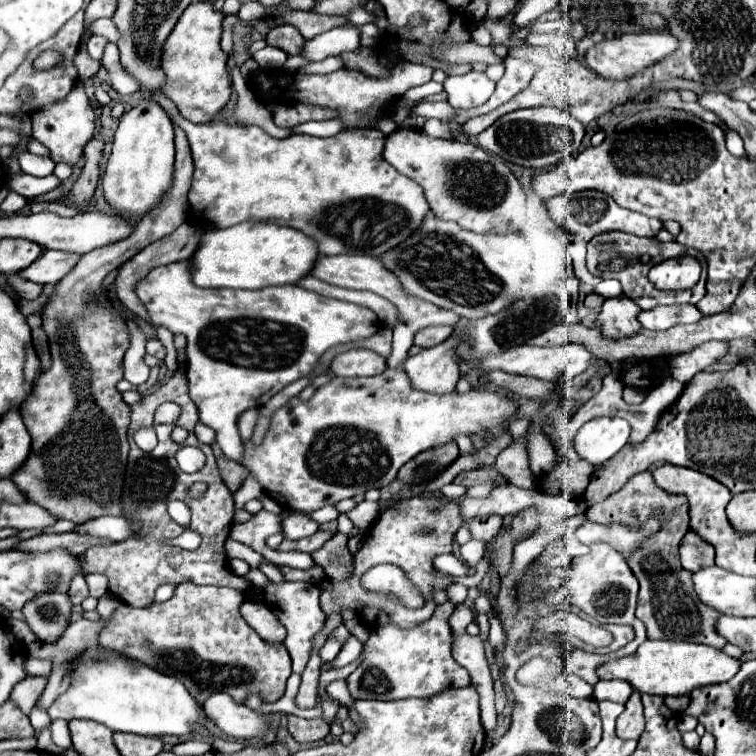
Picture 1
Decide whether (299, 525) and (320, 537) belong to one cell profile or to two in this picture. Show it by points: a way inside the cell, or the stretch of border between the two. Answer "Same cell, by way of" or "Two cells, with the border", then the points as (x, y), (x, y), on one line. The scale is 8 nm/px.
Two cells, with the border (283, 537), (290, 540), (299, 540), (304, 539), (305, 537), (310, 537), (319, 530)

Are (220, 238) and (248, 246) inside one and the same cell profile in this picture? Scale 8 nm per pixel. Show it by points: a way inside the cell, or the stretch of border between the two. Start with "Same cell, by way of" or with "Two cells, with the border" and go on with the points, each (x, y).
Same cell, by way of (234, 241)

